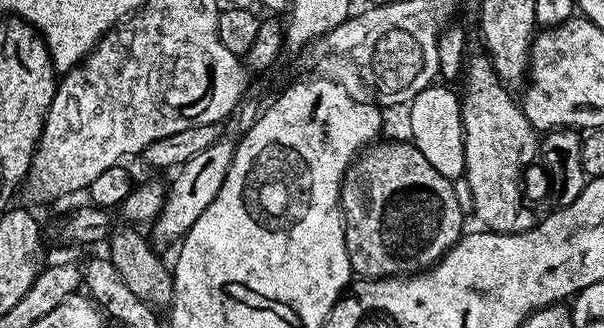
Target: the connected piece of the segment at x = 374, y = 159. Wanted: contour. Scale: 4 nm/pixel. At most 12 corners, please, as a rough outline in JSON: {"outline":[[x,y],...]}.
{"outline":[[409,140],[342,180],[362,279],[429,269],[464,233],[453,180]]}

